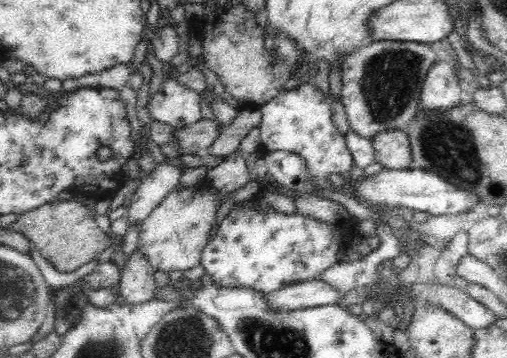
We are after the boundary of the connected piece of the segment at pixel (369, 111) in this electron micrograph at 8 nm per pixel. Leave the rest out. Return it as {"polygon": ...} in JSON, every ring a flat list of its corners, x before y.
{"polygon":[[377,40,343,62,342,104,350,131,361,138,373,139,387,130,404,129,418,114,421,87,435,60,434,45,417,42]]}

